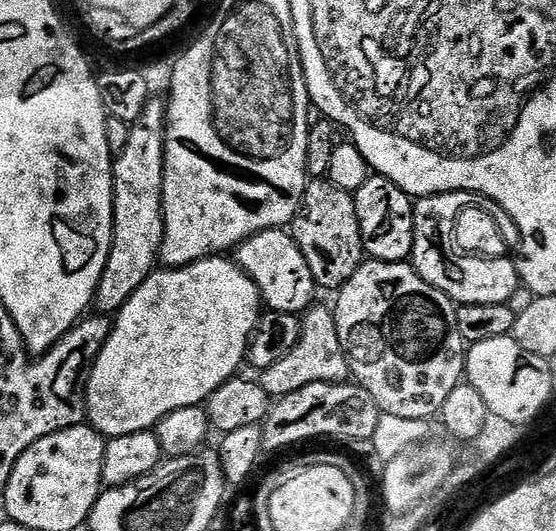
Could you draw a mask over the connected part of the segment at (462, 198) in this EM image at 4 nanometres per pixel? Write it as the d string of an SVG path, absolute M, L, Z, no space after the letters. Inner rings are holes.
M446 191L444 195L426 195L414 202L411 266L428 283L447 293L458 305L509 303L517 287L519 288L516 262L480 264L477 259L468 259L462 264L457 251L453 251L453 243L449 243L449 231L453 231L453 211L457 211L458 206L465 206L473 201L471 191Z

